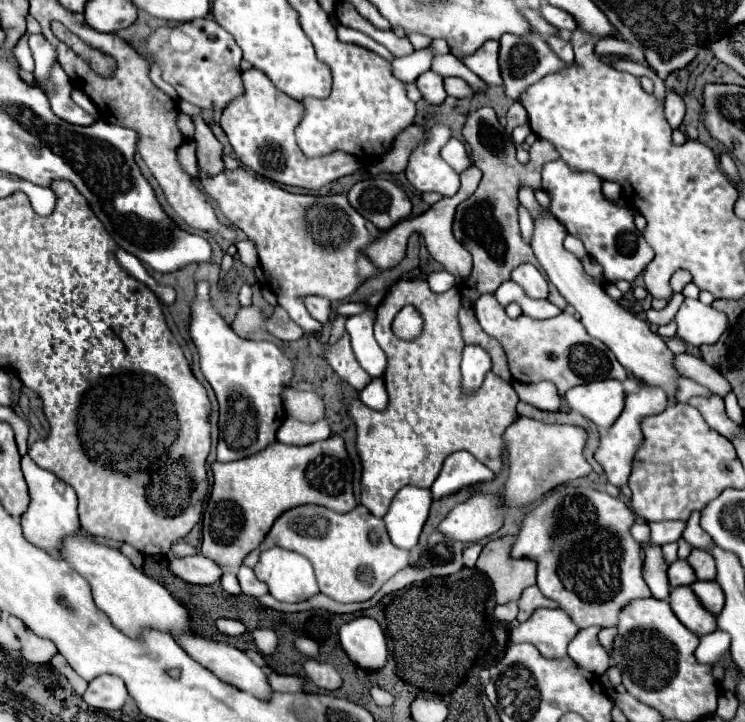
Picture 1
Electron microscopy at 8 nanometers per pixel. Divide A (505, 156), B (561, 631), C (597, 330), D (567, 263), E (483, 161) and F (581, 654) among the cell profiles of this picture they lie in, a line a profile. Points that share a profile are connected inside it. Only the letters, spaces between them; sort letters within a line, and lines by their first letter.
A E
B
C D
F

